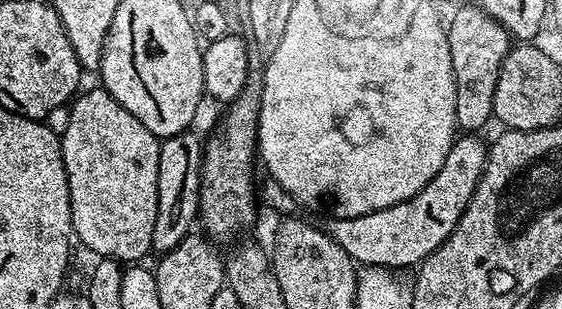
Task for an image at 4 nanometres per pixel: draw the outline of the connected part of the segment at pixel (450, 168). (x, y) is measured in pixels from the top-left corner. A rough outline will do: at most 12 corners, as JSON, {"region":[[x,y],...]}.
{"region":[[454,138],[415,197],[330,218],[357,265],[416,268],[479,185],[487,147]]}

